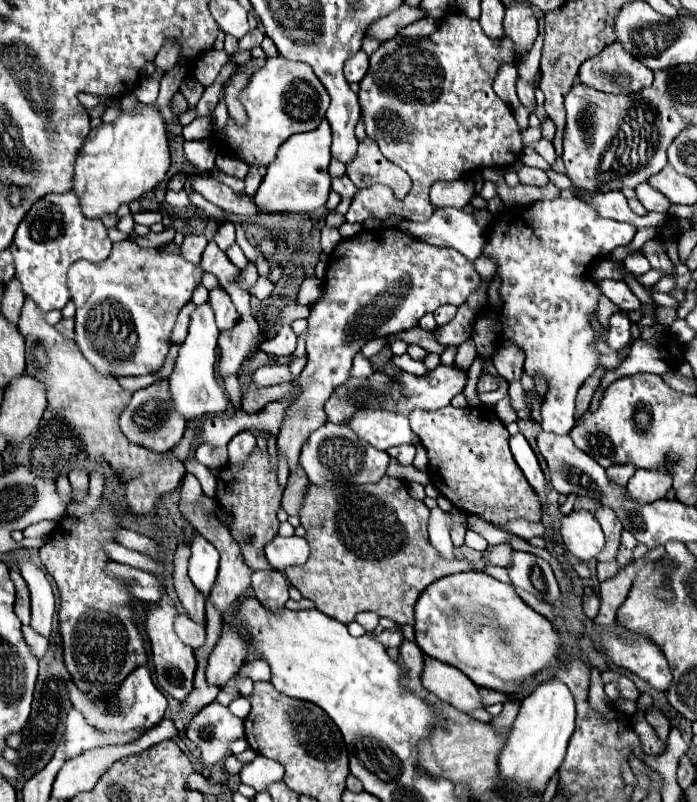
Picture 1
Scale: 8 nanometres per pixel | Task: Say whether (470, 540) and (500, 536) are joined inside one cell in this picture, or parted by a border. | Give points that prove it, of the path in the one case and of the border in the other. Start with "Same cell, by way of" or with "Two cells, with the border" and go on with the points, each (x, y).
Two cells, with the border (468, 530), (475, 531), (476, 533), (484, 537), (488, 542), (489, 547)

